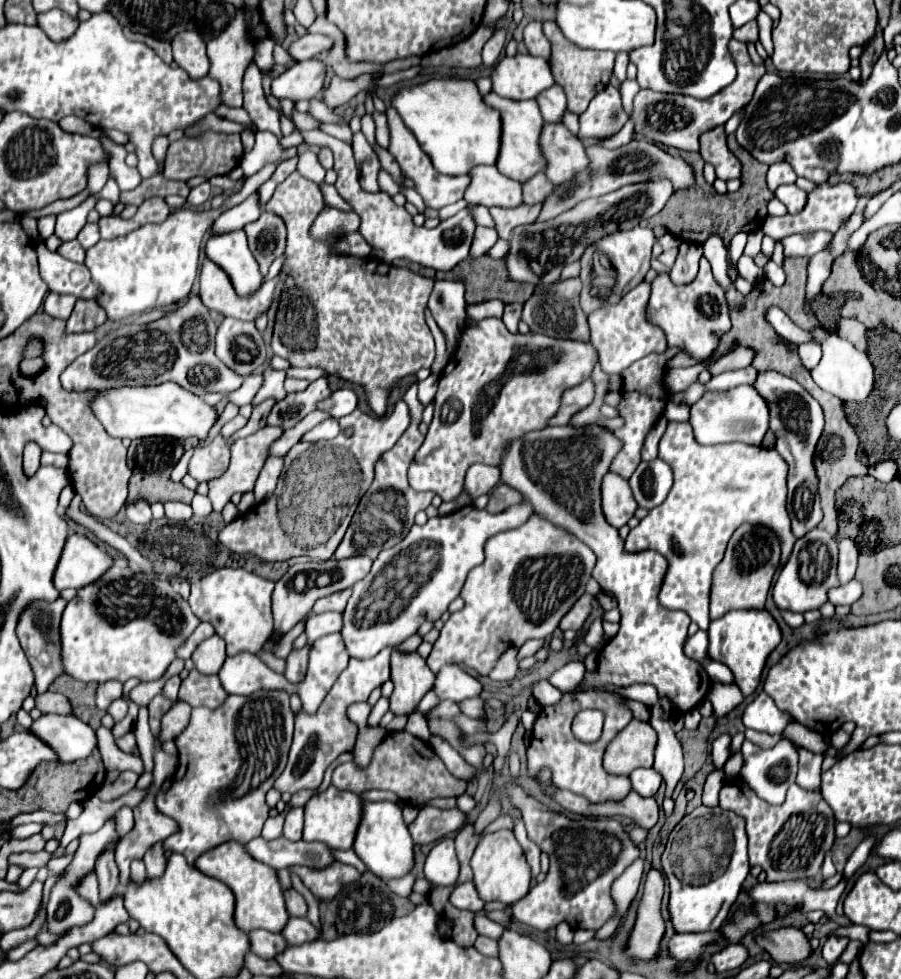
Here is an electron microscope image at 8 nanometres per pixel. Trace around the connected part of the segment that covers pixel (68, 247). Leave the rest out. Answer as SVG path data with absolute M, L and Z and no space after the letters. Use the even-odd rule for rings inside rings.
M70 240L70 242L62 242L62 246L58 248L58 254L60 256L64 256L64 258L68 258L68 260L72 260L72 262L84 262L84 258L86 258L86 252L84 252L84 248L78 244L78 240Z

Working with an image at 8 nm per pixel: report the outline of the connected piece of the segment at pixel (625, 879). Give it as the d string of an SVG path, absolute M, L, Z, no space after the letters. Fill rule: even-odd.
M636 860L634 864L630 864L624 874L614 882L612 886L612 898L616 902L616 908L618 908L618 914L624 914L632 900L636 898L636 892L640 888L640 882L642 882L642 874L644 874L644 862L642 860Z

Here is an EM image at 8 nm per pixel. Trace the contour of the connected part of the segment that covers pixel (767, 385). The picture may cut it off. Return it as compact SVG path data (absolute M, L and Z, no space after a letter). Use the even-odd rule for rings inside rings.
M778 372L758 374L754 388L764 396L770 406L770 430L776 434L776 450L788 462L788 514L792 520L792 532L802 538L806 532L816 528L822 520L818 480L814 468L816 444L824 432L824 416L820 404L792 378Z

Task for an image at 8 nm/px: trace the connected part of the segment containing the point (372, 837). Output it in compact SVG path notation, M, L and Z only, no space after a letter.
M364 802L362 822L356 832L354 852L380 880L402 878L414 868L414 842L402 820L402 810L394 802Z

